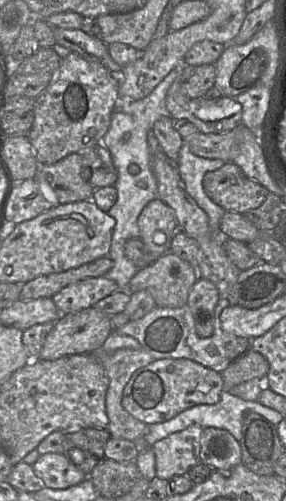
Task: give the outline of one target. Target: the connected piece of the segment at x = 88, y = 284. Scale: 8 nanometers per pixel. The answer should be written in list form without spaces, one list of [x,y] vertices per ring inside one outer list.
[[[100,276],[70,284],[56,293],[52,299],[61,314],[70,314],[93,307],[95,303],[118,290],[115,281]]]

